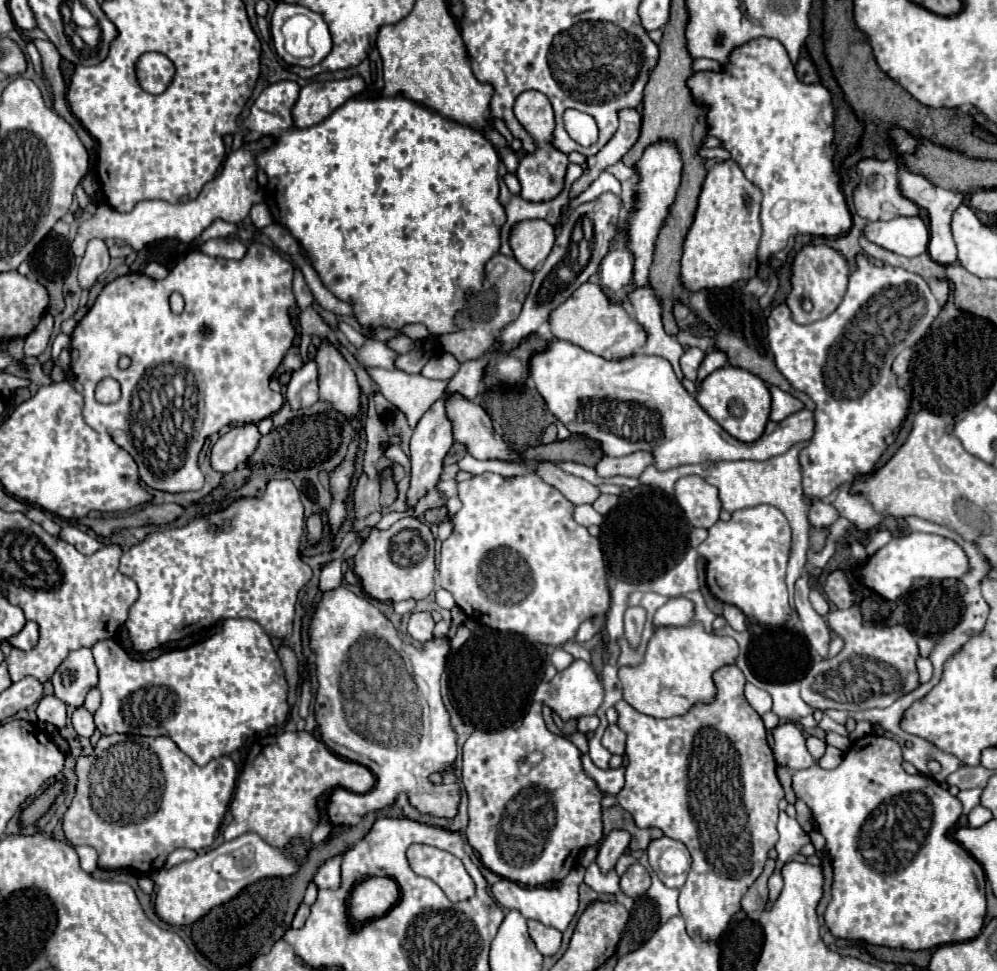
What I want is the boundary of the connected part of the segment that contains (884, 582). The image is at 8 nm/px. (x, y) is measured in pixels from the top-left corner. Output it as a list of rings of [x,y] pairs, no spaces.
[[[910,532],[908,536],[892,538],[862,566],[864,584],[874,592],[878,592],[880,596],[884,596],[886,600],[896,600],[912,586],[916,578],[930,578],[930,580],[962,578],[968,572],[970,572],[968,556],[954,540],[924,532]]]

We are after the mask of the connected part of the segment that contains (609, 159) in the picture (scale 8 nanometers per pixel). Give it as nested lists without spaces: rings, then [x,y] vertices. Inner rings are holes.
[[[624,110],[620,114],[620,128],[612,136],[612,140],[594,156],[588,158],[588,166],[582,176],[570,188],[570,200],[578,198],[598,176],[604,168],[622,160],[622,156],[630,150],[630,146],[640,136],[640,112],[638,110]]]

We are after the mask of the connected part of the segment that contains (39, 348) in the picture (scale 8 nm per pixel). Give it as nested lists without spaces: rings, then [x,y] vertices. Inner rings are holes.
[[[46,314],[40,320],[38,328],[26,338],[26,342],[24,342],[24,354],[26,356],[40,356],[46,350],[48,342],[50,342],[52,328],[54,328],[54,318],[50,314]]]

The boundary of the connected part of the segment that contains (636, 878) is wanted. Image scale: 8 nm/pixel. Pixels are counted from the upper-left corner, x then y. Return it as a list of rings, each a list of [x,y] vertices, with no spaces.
[[[634,864],[626,870],[626,874],[620,878],[620,888],[628,898],[638,898],[642,894],[646,894],[646,890],[650,888],[650,874],[644,866]]]

